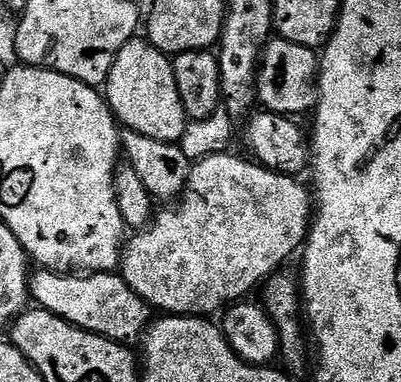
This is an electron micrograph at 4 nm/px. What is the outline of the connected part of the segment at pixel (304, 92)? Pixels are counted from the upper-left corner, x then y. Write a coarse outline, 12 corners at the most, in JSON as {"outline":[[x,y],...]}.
{"outline":[[277,36],[258,67],[261,109],[309,115],[320,58]]}

